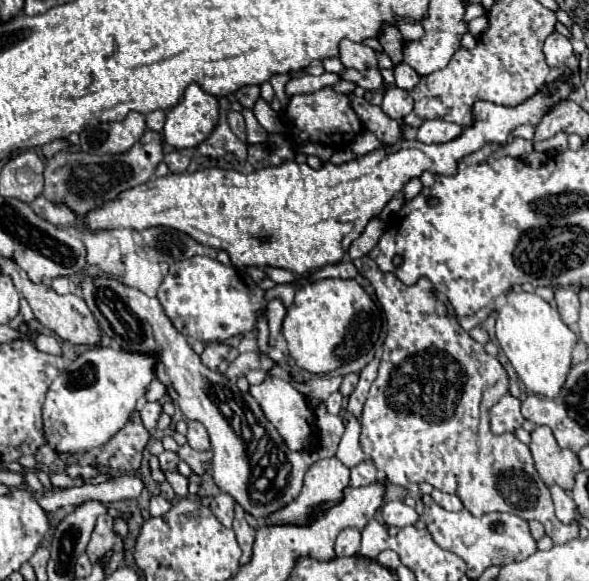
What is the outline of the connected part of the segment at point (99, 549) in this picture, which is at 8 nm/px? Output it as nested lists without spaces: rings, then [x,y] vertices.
[[[103,514],[97,518],[97,526],[95,526],[91,542],[87,546],[87,556],[95,564],[109,550],[115,550],[115,552],[123,550],[123,542],[113,532],[113,518],[109,514]]]

